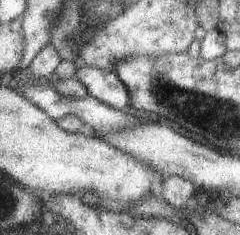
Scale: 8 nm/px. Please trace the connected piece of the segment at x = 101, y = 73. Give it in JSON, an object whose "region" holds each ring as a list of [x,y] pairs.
{"region":[[[84,66],[78,69],[76,77],[94,99],[117,109],[130,105],[128,87],[114,69]]]}

